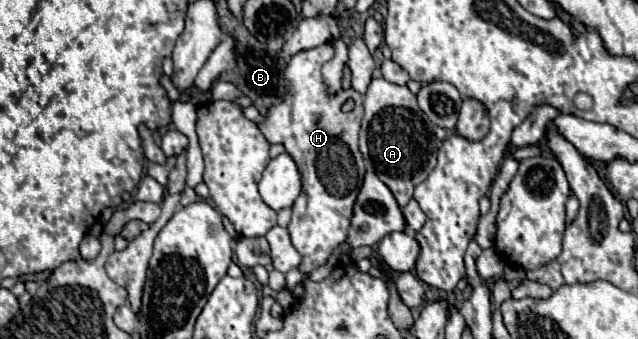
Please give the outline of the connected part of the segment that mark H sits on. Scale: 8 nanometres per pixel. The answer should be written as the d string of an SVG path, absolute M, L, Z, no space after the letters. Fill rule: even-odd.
M333 42L295 54L285 68L287 94L279 106L269 108L267 122L259 126L271 144L285 146L303 176L301 196L293 204L293 216L289 222L291 242L303 256L299 266L301 272L311 272L325 264L331 250L345 242L353 204L365 174L365 164L357 148L359 124L363 118L363 96L355 90L345 90L329 98L321 78L321 66L331 60L333 54ZM347 100L355 102L355 116L343 112L343 104Z

